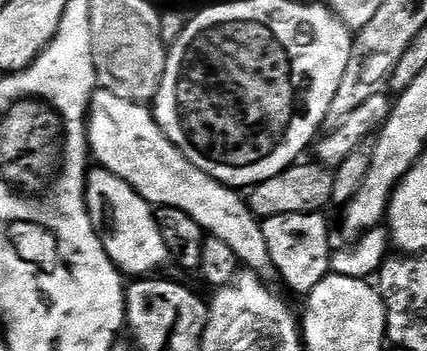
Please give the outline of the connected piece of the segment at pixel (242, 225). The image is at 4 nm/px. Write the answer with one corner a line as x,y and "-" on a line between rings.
103,90
93,92
88,109
88,147
99,167
125,180
145,202
156,208
174,206
183,210
185,214
190,214
190,218
194,218
194,222
198,222
198,226
203,228
208,236
222,238
222,242
226,242
226,246
234,250
247,271
254,272
261,278
267,277
267,272
273,271
270,250
266,250
263,223
248,209
247,199
237,189
229,188
227,184
210,178
210,174
198,170
198,166
194,166
190,158
186,158
186,154
182,154
182,150
178,150
178,146
174,146
174,142
166,138
151,107
118,98
118,94

